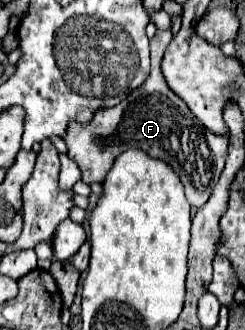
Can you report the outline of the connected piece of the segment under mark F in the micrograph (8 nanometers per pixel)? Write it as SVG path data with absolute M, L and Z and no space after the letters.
M158 30L156 36L150 40L152 72L146 78L146 82L134 92L130 92L130 96L122 100L118 106L96 112L92 124L68 128L68 136L64 138L64 142L68 146L68 158L72 158L80 166L82 180L86 184L102 184L114 160L124 150L142 150L148 156L166 162L180 176L190 206L202 208L208 202L212 188L216 186L216 180L224 170L224 162L228 156L228 136L216 136L208 132L194 118L186 102L180 100L168 88L160 70L160 62L170 40L170 30Z

